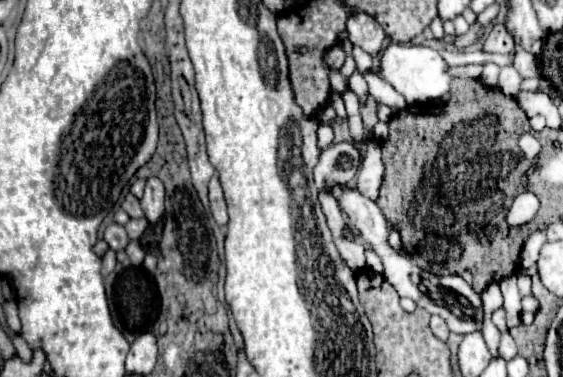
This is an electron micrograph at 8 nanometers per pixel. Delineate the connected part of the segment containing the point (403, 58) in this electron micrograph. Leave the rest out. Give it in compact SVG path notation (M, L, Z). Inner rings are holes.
M390 44L380 54L380 68L378 76L394 86L398 94L404 96L404 100L414 104L424 104L432 98L438 98L450 90L450 78L446 74L446 62L434 48L426 46L414 46L414 44Z

